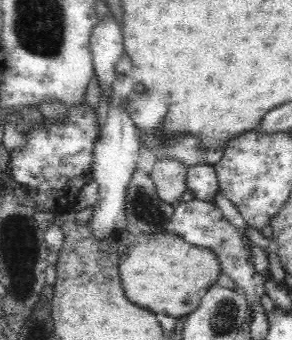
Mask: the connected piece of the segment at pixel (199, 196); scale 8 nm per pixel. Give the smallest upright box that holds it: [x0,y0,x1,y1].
[186,164,219,203]

